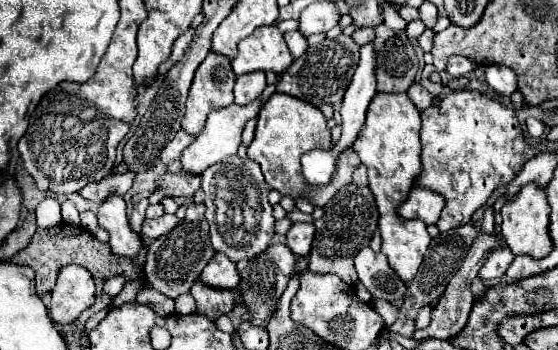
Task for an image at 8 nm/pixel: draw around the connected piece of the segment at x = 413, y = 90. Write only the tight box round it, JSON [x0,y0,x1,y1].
[409,83,433,111]

